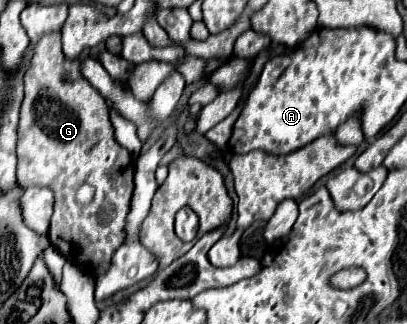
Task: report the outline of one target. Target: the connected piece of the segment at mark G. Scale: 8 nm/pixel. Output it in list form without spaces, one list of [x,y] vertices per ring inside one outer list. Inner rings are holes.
[[[50,33],[42,37],[42,41],[34,49],[32,63],[24,77],[24,101],[20,109],[20,125],[18,125],[18,185],[22,189],[28,189],[32,185],[48,187],[54,193],[54,213],[50,219],[48,239],[50,243],[68,259],[84,269],[88,269],[92,275],[102,275],[108,269],[108,263],[112,261],[112,255],[116,253],[116,247],[124,241],[124,223],[128,213],[128,203],[134,191],[134,175],[132,175],[132,163],[130,153],[118,145],[114,139],[114,127],[108,117],[108,109],[104,107],[104,97],[90,85],[90,81],[82,75],[80,65],[84,59],[88,59],[90,51],[84,51],[84,55],[78,55],[76,59],[66,59],[62,51],[62,35]],[[90,183],[96,189],[96,195],[92,199],[92,207],[82,209],[76,203],[76,191],[80,185]]]

